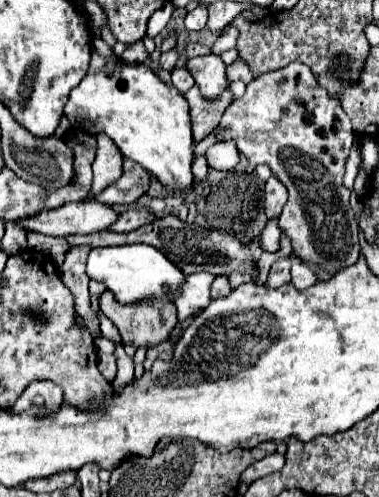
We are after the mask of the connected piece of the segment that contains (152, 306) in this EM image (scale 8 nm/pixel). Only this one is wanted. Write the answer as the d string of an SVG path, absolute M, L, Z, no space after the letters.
M105 290L99 296L99 310L109 316L121 334L123 344L135 344L135 346L153 346L159 344L161 340L167 340L177 324L177 310L173 304L161 304L161 298L151 298L151 300L141 300L133 304L119 304L115 296Z

